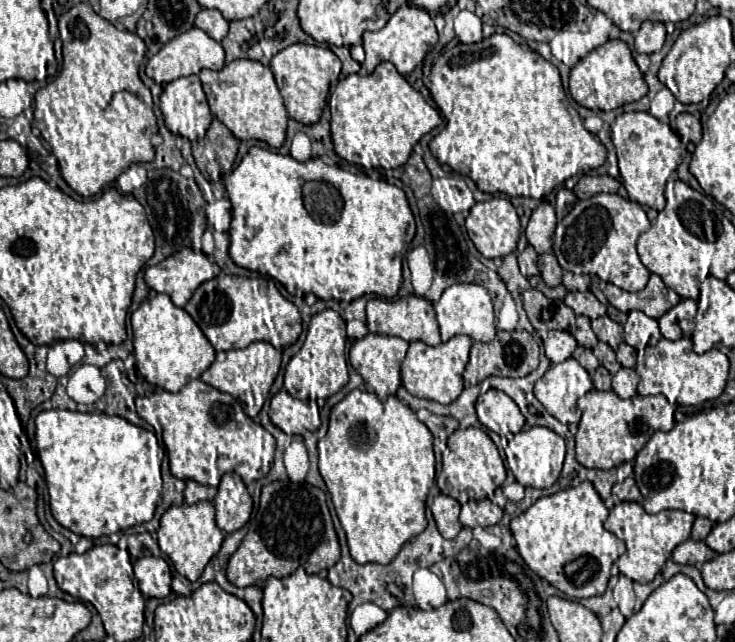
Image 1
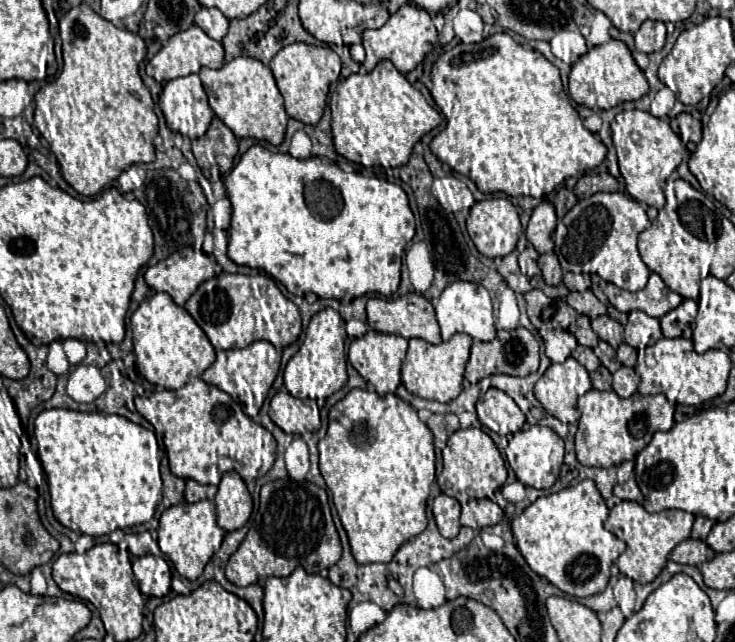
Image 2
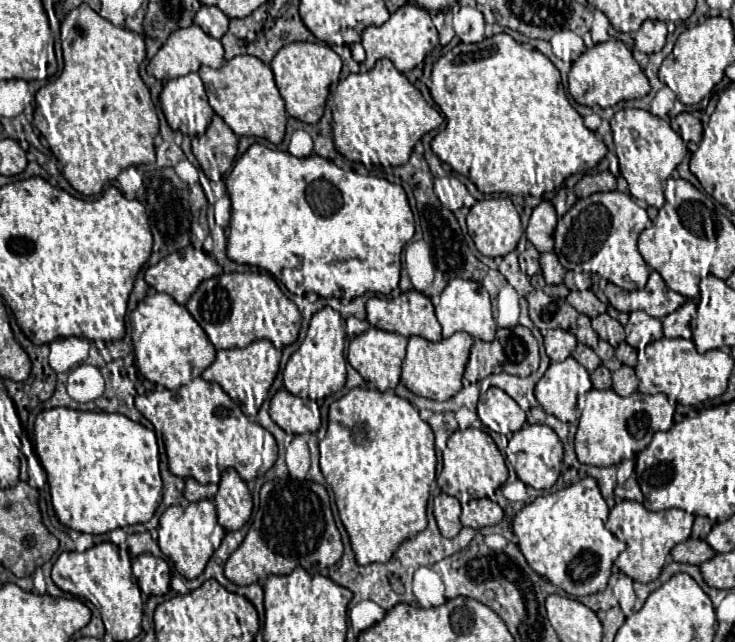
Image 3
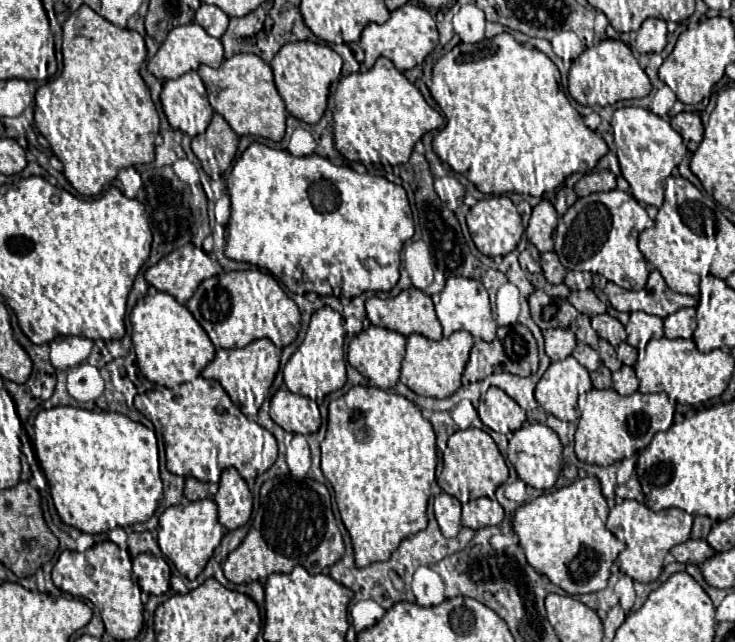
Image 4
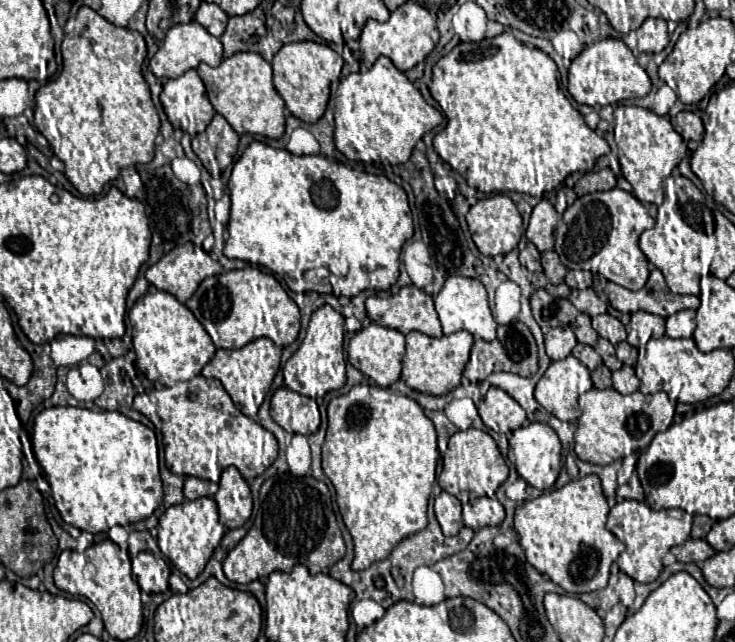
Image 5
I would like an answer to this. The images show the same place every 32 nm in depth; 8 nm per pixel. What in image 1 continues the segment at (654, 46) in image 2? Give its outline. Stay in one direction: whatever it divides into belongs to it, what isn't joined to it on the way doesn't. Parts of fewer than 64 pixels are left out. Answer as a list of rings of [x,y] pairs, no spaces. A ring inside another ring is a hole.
[[[646,20],[640,30],[636,32],[636,50],[644,54],[658,52],[664,46],[666,40],[666,28],[662,22],[650,22]]]

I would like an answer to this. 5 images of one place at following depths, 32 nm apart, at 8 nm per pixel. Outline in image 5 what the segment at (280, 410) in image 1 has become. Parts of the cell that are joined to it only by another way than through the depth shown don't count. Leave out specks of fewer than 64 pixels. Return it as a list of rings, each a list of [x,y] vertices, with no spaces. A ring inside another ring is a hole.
[[[286,386],[274,392],[270,412],[272,420],[292,434],[312,434],[320,426],[320,412],[316,402],[308,396],[292,392]]]

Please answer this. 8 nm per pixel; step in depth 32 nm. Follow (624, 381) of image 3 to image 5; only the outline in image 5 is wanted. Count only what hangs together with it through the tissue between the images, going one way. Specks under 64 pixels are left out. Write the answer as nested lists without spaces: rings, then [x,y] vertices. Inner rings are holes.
[[[622,366],[620,370],[612,372],[612,382],[614,382],[614,388],[620,392],[620,394],[632,394],[638,390],[640,386],[640,380],[638,376],[634,374],[634,368],[632,366]]]

